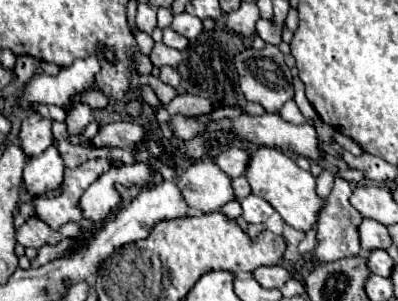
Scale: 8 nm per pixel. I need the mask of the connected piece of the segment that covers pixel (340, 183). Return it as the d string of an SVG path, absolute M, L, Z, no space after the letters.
M335 178L335 186L327 198L327 204L323 206L321 214L319 214L319 222L317 222L317 230L319 230L319 242L315 246L317 250L317 260L319 262L333 262L339 260L343 256L357 256L359 254L359 236L357 236L357 228L363 220L363 216L349 204L349 196L353 194L353 188L349 182Z

